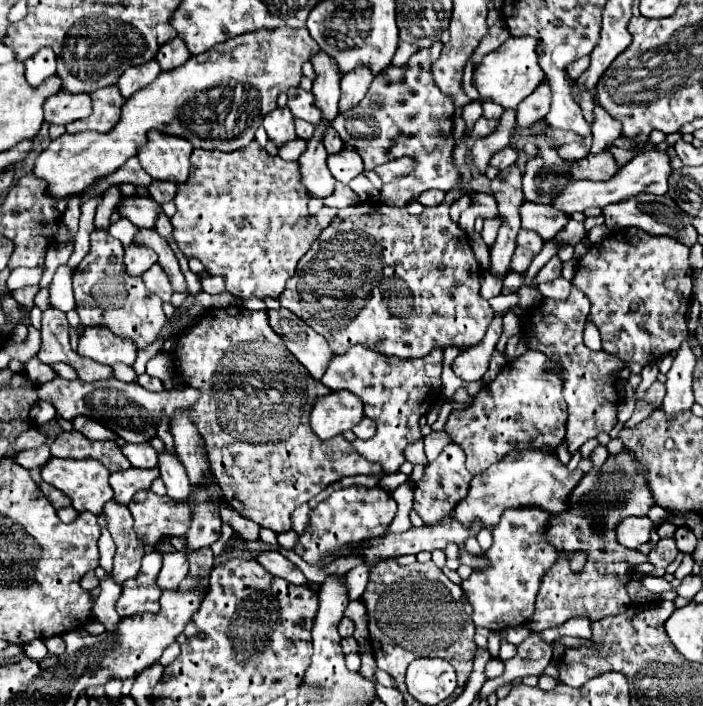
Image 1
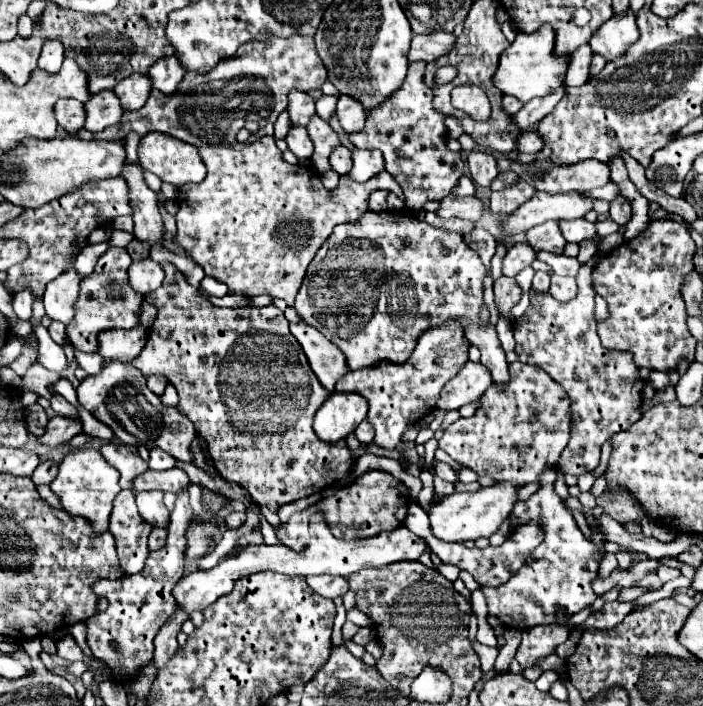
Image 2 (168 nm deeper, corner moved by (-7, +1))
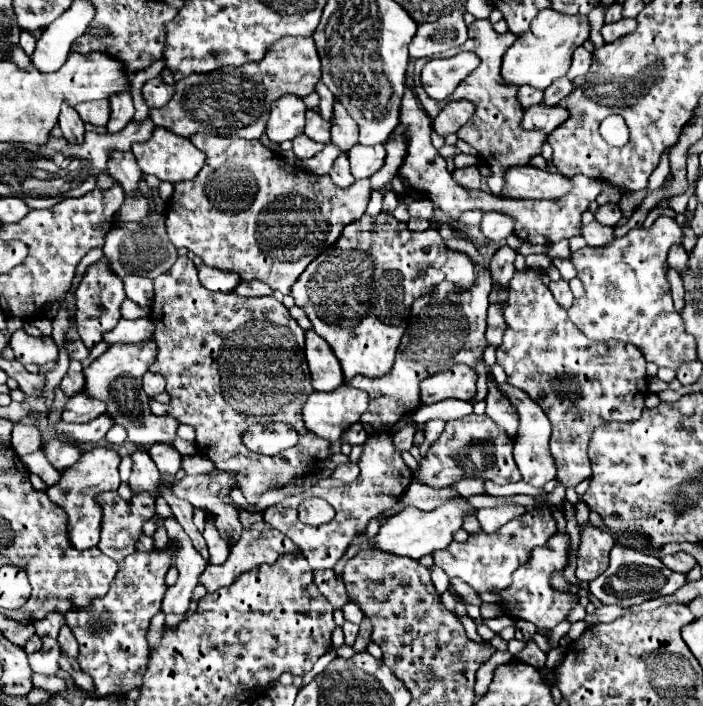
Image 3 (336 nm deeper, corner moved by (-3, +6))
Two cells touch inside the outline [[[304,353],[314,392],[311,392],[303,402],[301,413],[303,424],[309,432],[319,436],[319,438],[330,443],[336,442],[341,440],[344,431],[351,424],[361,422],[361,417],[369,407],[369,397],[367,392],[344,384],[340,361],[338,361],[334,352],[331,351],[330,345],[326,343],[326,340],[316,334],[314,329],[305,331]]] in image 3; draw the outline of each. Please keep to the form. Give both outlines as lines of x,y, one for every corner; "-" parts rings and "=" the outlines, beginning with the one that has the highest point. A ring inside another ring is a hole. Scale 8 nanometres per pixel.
314,329
305,331
304,353
314,391
330,392
344,384
340,361
=
343,384
340,388
334,389
334,391
311,392
303,402
301,415
303,424
309,432
331,443
341,440
344,431
351,424
361,422
361,417
368,407
369,397
367,396
367,392

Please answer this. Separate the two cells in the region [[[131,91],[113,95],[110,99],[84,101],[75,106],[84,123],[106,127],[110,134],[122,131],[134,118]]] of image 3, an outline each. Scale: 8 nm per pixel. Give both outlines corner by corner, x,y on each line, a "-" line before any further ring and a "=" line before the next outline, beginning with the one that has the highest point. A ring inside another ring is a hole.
131,91
121,92
113,95
109,99
110,117
107,125
107,132
110,134
122,131
134,118
134,105
133,105
=
109,99
84,101
75,106
76,112
84,123
96,127
105,127
110,117

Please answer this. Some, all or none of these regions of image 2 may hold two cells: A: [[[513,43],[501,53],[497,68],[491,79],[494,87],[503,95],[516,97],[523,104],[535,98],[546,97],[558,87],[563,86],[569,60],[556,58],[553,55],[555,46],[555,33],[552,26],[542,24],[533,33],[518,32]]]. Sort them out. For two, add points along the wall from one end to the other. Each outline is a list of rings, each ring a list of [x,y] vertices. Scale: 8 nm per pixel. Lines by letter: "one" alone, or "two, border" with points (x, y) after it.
A: one

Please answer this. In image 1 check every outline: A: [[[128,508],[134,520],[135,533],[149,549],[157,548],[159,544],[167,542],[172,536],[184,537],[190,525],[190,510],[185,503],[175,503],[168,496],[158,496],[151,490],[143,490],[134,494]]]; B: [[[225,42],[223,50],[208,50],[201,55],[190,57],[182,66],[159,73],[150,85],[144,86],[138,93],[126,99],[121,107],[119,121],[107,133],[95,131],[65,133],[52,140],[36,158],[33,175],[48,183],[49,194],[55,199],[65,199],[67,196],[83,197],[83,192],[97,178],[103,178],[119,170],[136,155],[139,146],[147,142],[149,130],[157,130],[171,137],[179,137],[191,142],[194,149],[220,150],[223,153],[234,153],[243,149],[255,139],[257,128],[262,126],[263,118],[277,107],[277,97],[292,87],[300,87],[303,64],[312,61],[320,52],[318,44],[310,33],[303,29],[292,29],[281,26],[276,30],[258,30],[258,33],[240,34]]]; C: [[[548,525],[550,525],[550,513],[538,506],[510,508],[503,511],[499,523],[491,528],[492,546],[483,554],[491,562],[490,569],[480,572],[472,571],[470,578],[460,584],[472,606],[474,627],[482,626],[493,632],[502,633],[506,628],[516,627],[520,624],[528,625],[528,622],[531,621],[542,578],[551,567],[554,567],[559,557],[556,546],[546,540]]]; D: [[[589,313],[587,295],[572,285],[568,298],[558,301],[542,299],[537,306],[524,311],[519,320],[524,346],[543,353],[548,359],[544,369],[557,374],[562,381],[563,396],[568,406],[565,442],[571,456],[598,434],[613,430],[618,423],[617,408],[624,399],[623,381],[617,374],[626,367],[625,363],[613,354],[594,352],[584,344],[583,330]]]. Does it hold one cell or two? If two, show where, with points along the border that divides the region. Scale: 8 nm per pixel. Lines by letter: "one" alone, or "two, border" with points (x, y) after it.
A: one
B: one
C: one
D: one

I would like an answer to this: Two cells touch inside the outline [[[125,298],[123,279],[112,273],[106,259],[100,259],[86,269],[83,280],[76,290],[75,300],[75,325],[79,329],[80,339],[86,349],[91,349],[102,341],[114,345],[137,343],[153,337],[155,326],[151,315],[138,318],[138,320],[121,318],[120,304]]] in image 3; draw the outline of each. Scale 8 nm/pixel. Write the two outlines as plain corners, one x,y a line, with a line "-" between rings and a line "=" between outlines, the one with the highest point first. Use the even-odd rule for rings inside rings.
100,259
86,269
83,280
76,290
75,300
75,325
86,349
101,343
106,332
116,327
121,317
120,304
125,298
123,279
112,273
106,259
=
151,315
138,318
138,320
124,320
120,317
118,324
113,330
109,330
103,337
107,344
137,343
142,340
149,340
155,331

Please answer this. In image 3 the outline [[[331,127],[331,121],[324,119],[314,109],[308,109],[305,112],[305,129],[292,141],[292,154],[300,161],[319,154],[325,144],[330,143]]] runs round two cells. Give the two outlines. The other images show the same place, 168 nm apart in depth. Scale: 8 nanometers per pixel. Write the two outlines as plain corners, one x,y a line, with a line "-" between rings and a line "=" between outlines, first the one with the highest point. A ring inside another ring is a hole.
308,109
305,112
305,129
303,129
303,134
306,134
310,140
315,140
321,144
330,143
331,127
331,121
324,119
314,109
=
299,134
295,140
292,141
293,151
292,154
301,160
307,160
319,154
323,150
325,144
310,140
306,134

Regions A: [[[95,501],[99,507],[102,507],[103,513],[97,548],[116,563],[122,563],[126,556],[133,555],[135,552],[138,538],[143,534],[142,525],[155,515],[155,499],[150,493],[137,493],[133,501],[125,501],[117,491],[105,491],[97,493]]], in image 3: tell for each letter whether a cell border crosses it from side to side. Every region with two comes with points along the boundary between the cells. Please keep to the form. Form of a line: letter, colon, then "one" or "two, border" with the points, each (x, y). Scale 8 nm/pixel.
A: one

